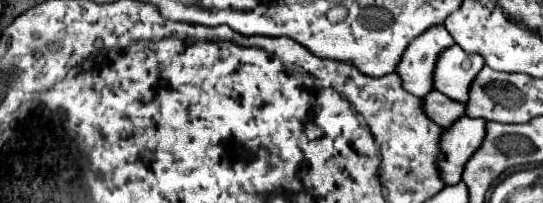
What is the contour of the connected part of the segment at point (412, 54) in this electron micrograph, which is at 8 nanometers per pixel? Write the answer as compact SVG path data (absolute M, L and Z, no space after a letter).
M434 26L426 30L400 60L400 70L396 70L404 82L404 88L418 98L424 98L434 90L434 68L440 52L454 44L450 32L444 26Z

